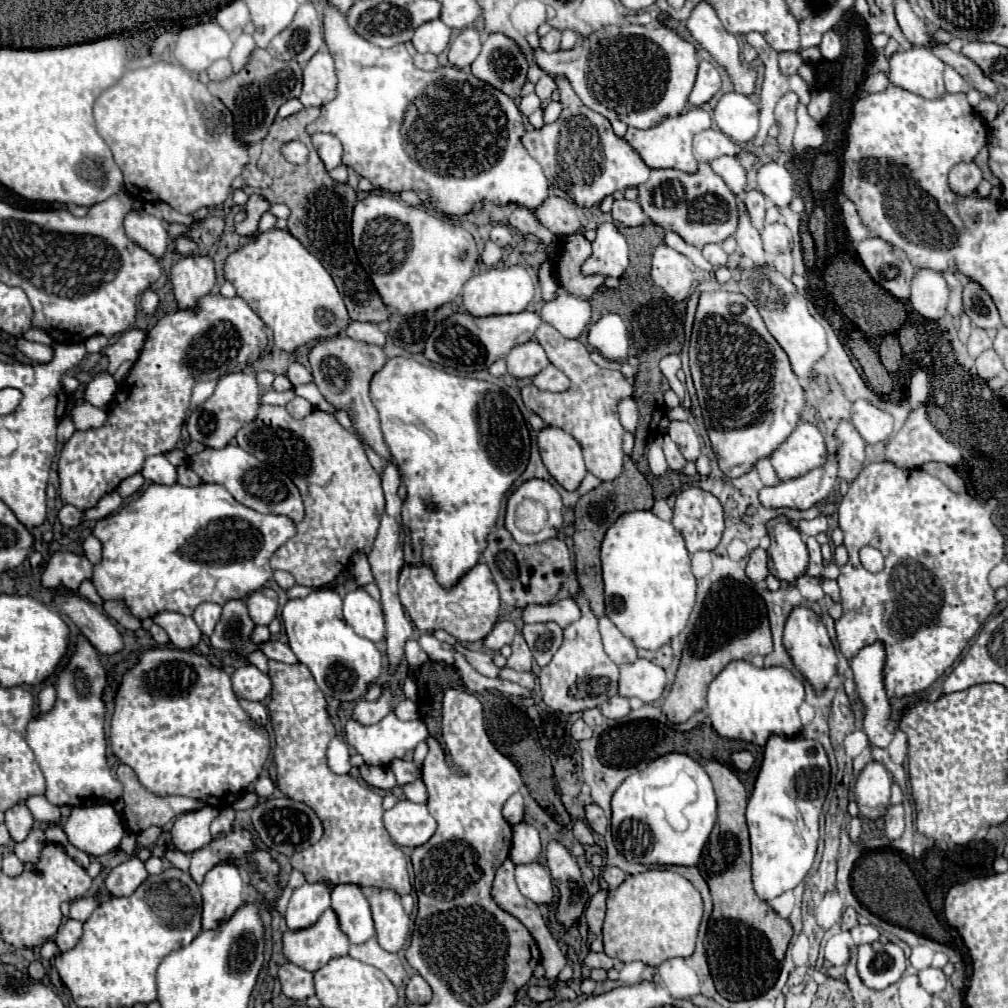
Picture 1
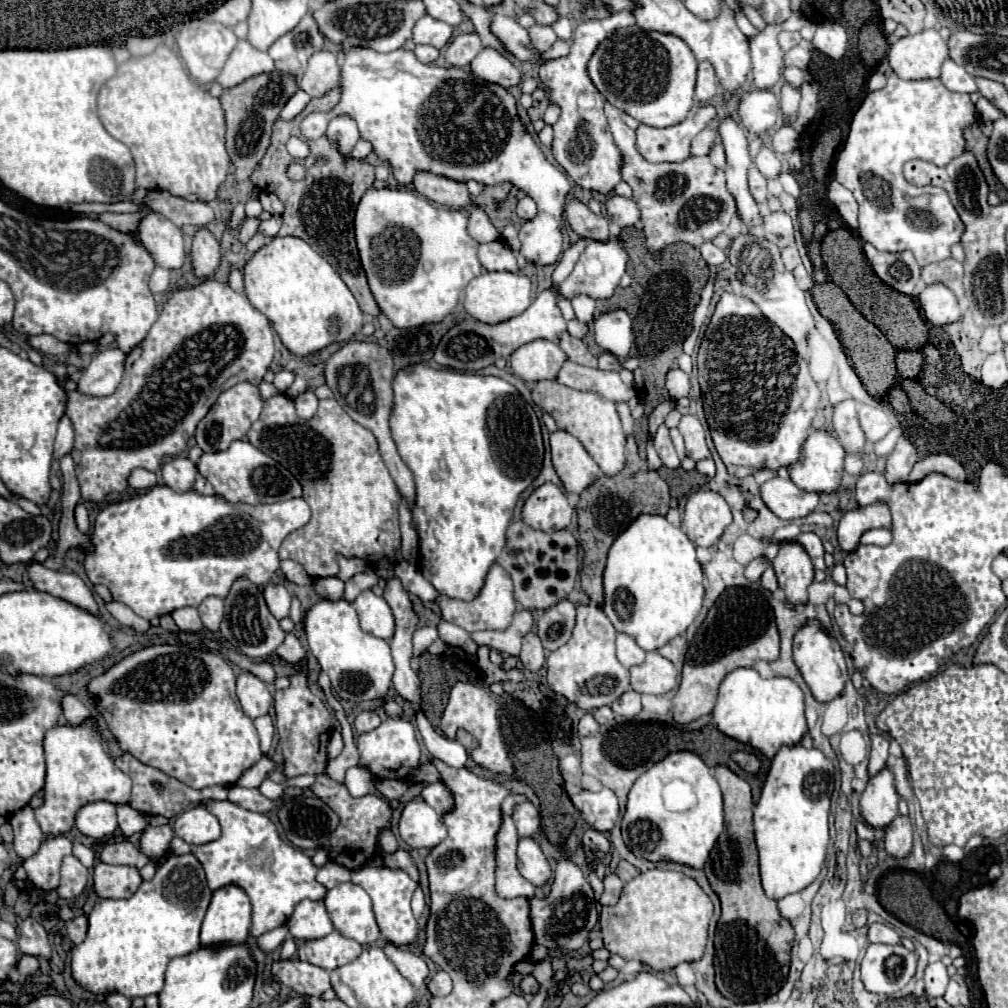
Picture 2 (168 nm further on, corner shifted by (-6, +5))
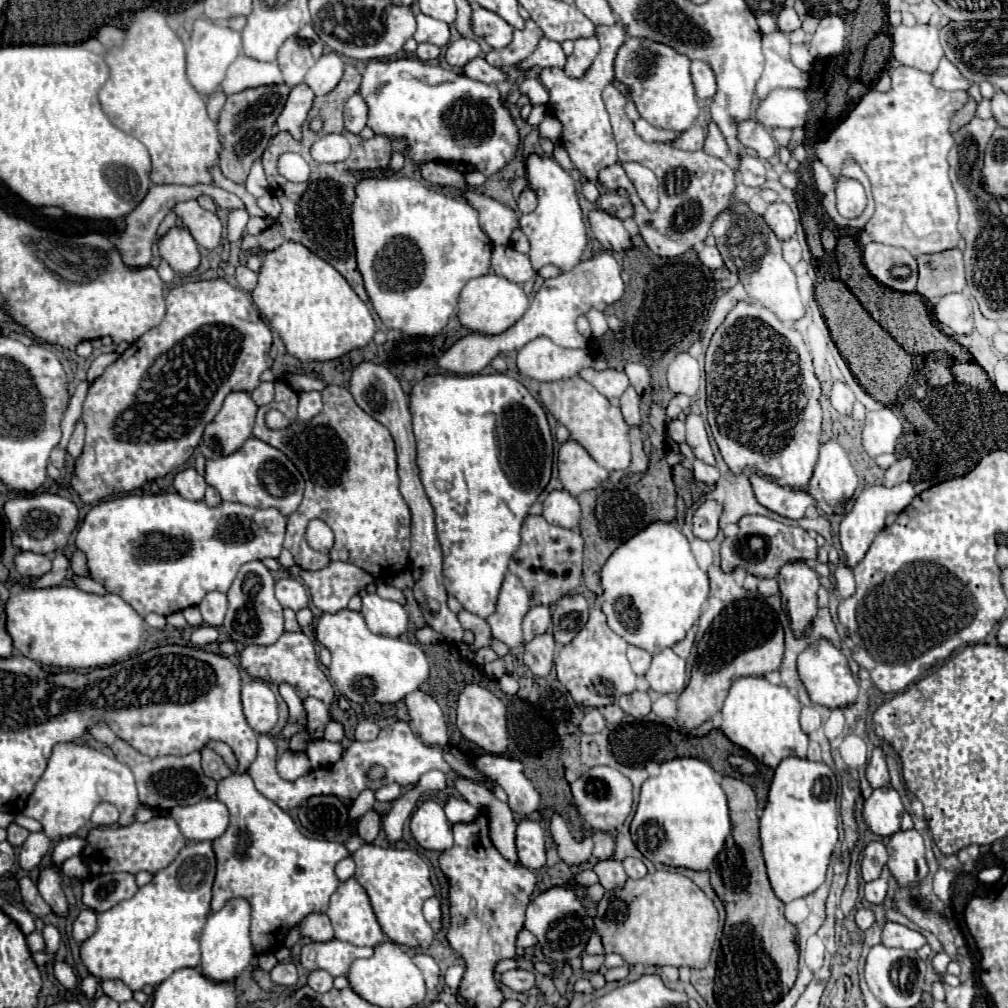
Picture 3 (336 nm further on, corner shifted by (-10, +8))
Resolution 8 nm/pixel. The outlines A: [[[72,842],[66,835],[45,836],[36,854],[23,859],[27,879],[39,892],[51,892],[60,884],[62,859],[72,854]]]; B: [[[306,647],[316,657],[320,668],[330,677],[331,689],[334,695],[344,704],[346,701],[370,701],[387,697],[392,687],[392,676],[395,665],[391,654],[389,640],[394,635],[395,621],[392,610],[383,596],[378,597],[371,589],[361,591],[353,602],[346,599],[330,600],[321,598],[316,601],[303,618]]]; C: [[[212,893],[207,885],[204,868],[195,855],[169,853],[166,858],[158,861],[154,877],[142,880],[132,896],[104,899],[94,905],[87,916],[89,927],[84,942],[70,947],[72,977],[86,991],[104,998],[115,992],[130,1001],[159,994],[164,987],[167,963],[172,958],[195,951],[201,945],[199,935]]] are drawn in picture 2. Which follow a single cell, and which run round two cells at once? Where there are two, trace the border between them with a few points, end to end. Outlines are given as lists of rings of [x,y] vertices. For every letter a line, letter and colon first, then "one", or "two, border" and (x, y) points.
A: one
B: two, border (352, 602), (351, 605), (358, 617), (358, 624), (367, 632), (388, 642)
C: one

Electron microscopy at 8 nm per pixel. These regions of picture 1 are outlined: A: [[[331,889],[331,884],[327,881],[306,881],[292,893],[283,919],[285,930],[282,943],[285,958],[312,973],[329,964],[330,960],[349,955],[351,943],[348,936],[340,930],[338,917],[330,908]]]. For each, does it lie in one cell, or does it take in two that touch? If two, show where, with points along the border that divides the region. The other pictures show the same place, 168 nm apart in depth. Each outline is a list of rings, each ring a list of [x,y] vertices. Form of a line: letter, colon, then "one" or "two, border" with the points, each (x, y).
A: two, border (329, 908), (312, 926), (297, 930), (285, 930)

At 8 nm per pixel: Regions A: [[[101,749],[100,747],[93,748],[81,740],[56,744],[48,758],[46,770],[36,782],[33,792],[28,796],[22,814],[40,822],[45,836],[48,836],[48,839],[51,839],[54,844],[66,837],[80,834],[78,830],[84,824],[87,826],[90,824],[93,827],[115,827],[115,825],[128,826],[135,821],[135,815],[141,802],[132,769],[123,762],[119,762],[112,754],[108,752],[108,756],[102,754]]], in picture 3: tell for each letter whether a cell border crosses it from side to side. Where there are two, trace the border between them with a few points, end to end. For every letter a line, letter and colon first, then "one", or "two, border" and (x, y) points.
A: two, border (90, 823), (91, 812), (102, 801), (107, 801), (118, 811), (117, 824)

